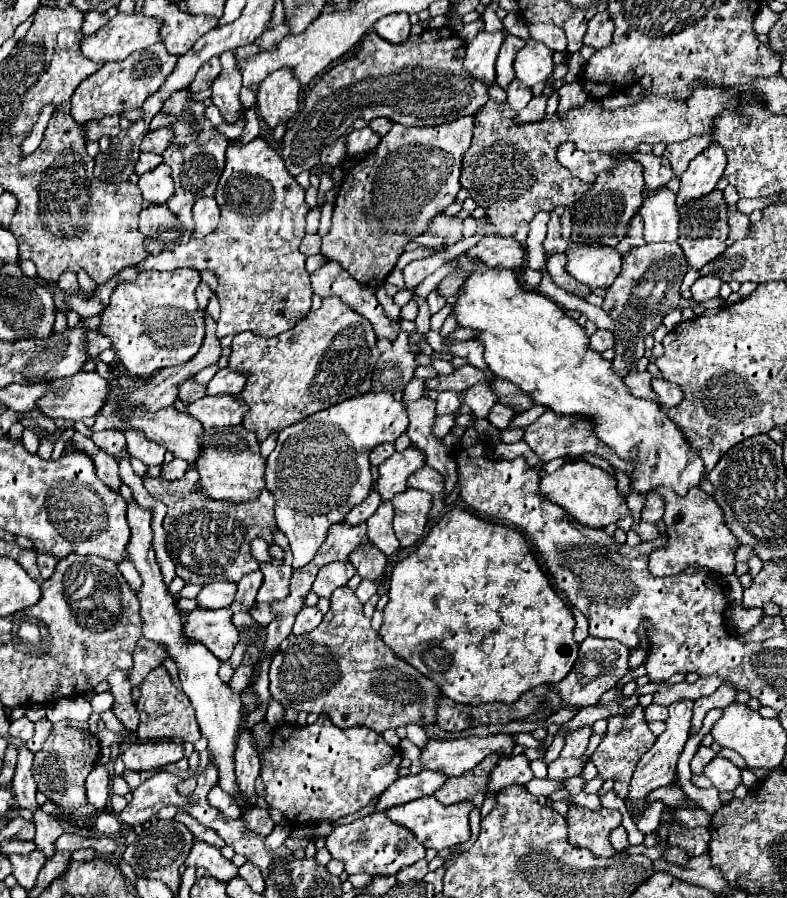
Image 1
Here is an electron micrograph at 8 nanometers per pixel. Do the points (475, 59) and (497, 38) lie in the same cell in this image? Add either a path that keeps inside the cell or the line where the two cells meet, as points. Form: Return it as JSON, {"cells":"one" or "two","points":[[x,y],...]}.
{"cells":"one","points":[[484,59]]}

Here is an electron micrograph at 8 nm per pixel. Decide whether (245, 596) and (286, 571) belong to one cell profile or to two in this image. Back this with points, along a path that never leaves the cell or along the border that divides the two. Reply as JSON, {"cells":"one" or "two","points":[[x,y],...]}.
{"cells":"two","points":[[256,603],[257,593],[259,592],[259,589],[262,587],[264,581],[263,572],[259,569]]}

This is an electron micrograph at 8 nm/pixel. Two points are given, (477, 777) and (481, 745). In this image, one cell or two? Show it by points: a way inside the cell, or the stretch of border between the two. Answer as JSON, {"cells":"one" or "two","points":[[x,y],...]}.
{"cells":"two","points":[[449,777],[462,776],[464,772],[472,770],[472,768],[475,768],[488,756],[500,755],[501,758]]}

